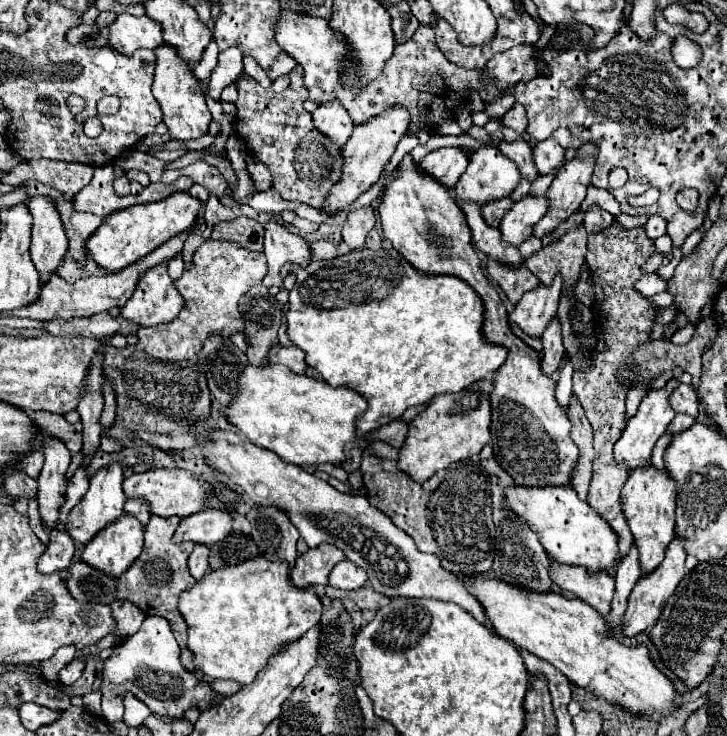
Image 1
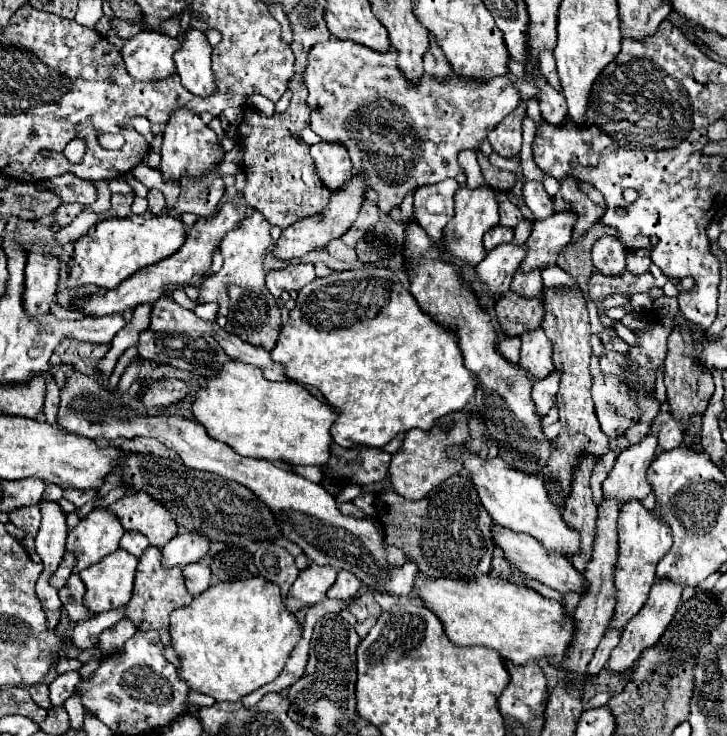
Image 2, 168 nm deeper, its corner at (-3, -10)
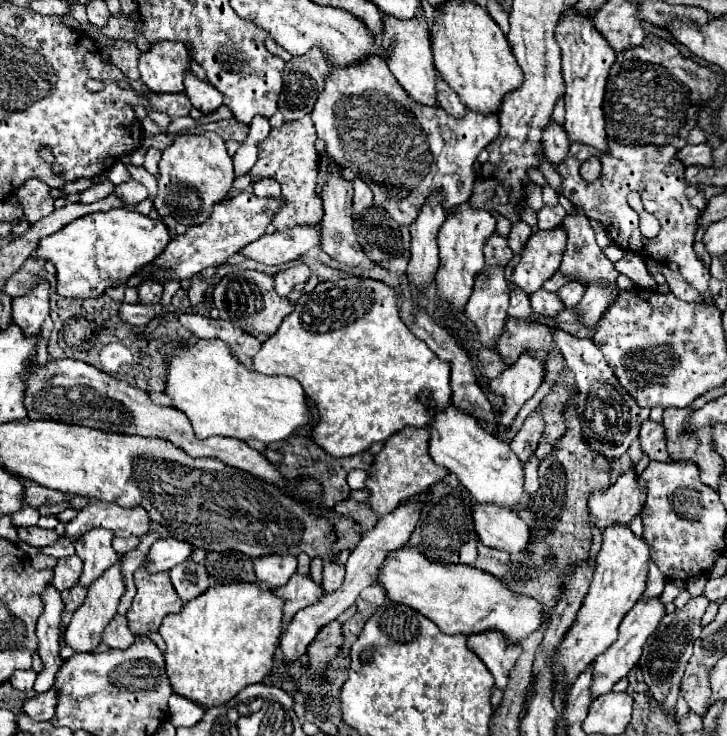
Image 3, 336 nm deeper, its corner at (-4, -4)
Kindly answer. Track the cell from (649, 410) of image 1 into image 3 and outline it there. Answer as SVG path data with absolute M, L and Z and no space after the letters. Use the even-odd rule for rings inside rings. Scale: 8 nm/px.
M636 464L616 478L606 490L594 490L588 502L590 524L606 528L612 522L630 524L634 514L638 514L646 500L646 486L640 484Z

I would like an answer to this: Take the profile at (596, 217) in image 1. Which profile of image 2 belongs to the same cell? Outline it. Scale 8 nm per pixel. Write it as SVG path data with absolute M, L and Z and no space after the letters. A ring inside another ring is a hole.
M603 236L593 246L593 268L603 276L619 276L625 270L625 250L615 236Z

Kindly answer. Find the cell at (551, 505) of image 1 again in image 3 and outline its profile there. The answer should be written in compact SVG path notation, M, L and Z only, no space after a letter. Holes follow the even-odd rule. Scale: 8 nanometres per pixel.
M454 406L436 414L430 424L430 456L436 464L448 468L470 490L470 494L482 504L496 504L500 508L526 512L530 510L532 496L524 490L524 474L520 458L508 444L496 436L484 432L472 414L466 414Z

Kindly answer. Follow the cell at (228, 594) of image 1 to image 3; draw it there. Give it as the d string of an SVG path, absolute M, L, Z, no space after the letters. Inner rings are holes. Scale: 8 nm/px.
M232 582L208 588L184 604L178 614L168 614L160 626L166 642L166 670L176 694L204 708L232 700L248 684L262 682L280 648L282 600L266 584Z

